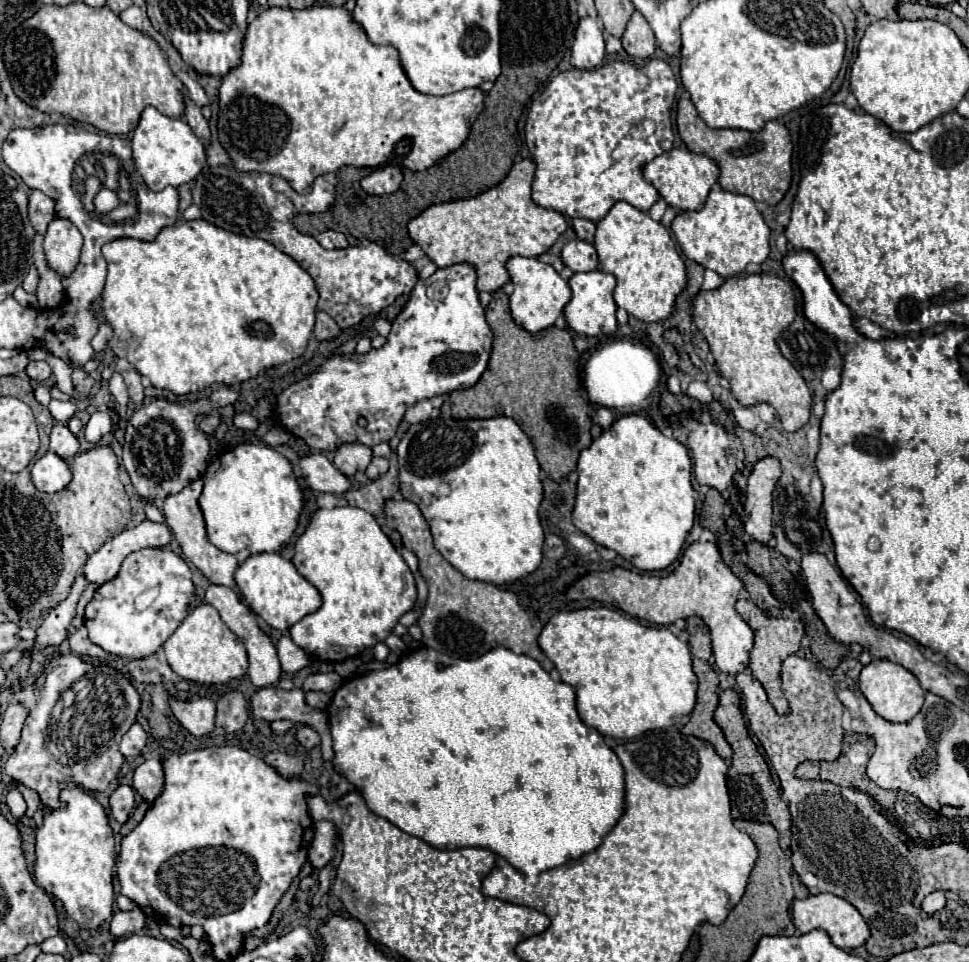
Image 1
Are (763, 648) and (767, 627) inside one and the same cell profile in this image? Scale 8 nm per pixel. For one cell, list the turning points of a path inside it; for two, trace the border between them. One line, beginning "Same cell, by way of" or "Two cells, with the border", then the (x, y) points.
Same cell, by way of (771, 641)

